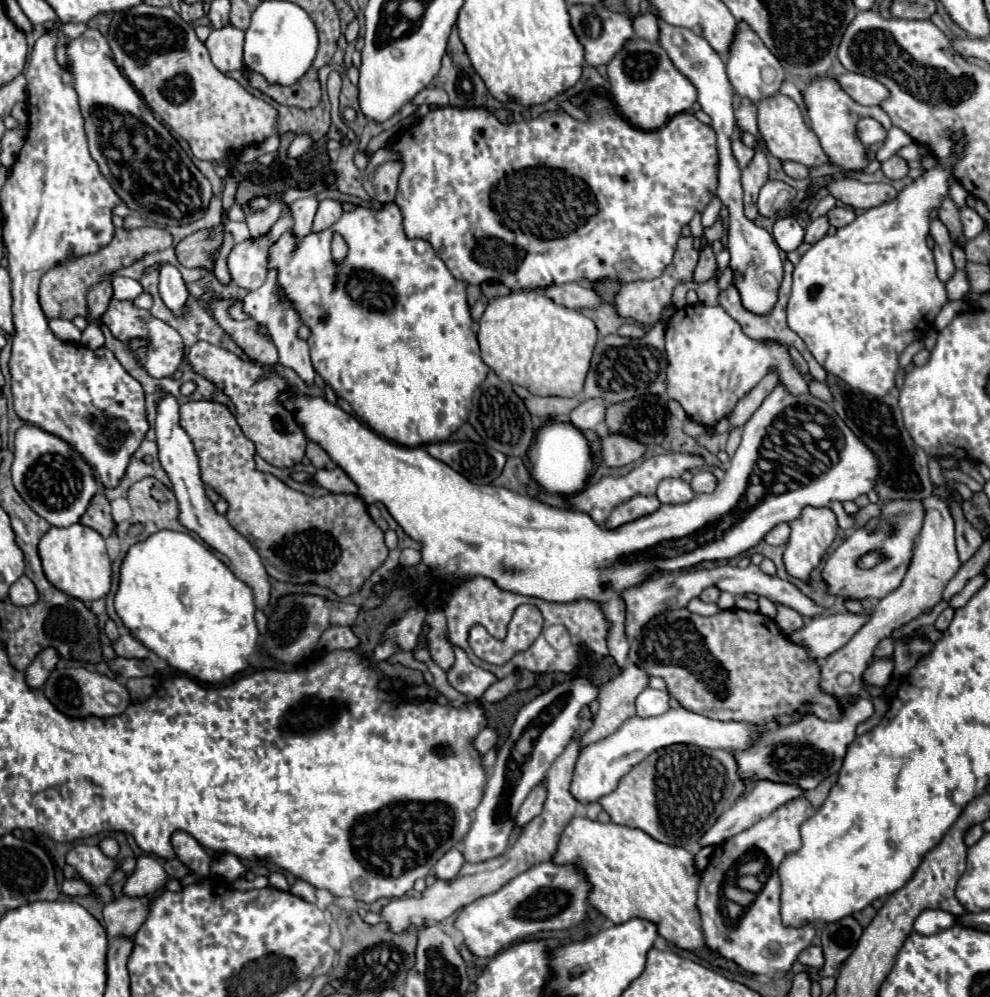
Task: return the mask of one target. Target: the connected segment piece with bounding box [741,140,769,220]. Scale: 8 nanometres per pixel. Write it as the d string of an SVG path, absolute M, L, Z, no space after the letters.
M759 140L755 144L755 156L753 160L743 168L743 190L745 190L745 216L749 220L755 220L759 216L755 204L757 204L757 194L761 190L761 186L769 180L767 172L769 172L769 162L767 156L763 152L763 140Z

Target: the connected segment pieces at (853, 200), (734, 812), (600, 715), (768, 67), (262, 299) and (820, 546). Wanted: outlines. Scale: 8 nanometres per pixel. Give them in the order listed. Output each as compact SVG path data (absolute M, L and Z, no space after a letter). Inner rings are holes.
M835 178L827 184L827 192L855 210L867 210L897 196L897 190L891 184L863 184L855 178Z
M761 780L759 784L749 786L747 792L739 794L739 796L731 802L731 806L723 812L723 816L715 822L715 826L709 828L709 830L703 834L703 838L699 840L699 846L705 848L705 846L719 846L719 844L723 844L725 840L729 840L729 838L737 836L739 832L743 832L743 830L751 828L753 824L757 824L761 818L769 816L773 810L777 810L777 808L779 808L781 804L785 804L787 800L793 800L793 798L797 798L797 796L801 796L801 794L803 794L801 788L795 788L795 786L791 786L791 784L771 784L769 780Z
M627 664L627 668L607 684L599 688L599 710L593 716L593 726L581 736L581 748L599 742L621 728L621 724L635 716L635 698L649 684L649 676L643 668Z
M737 22L737 30L729 46L729 54L727 54L727 76L739 96L759 102L767 96L773 96L779 90L785 78L785 72L779 60L771 54L771 50L763 44L763 40L749 28L749 24Z
M275 268L269 272L265 284L263 284L259 290L249 292L249 294L243 298L243 308L245 308L245 312L247 312L251 318L255 318L259 324L263 324L263 326L269 330L269 334L271 334L271 338L273 338L277 350L279 350L279 362L281 362L283 366L293 368L307 384L313 384L315 370L313 370L313 364L311 364L311 358L309 358L309 346L307 346L305 340L301 340L301 338L297 336L297 330L299 330L299 326L301 326L301 318L299 318L299 314L293 310L293 306L283 298L283 292L281 292L281 288L279 288L279 284L277 284L277 270L275 270Z
M807 506L801 514L801 518L791 522L791 536L789 542L785 546L783 552L783 562L785 562L785 570L789 576L803 580L805 584L809 584L809 576L811 572L821 564L823 556L827 554L829 546L833 544L837 534L837 520L835 514L829 508L811 508Z

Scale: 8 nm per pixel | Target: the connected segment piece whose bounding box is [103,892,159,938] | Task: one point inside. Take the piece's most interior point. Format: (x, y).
(123, 916)

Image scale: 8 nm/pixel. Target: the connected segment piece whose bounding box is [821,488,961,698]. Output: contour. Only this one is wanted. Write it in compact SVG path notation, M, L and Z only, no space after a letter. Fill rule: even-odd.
M935 488L933 496L923 500L923 506L927 510L925 524L923 524L919 542L915 546L915 556L913 556L913 562L907 570L903 584L895 592L891 592L889 596L885 596L883 600L877 602L873 614L871 614L871 620L849 640L847 646L843 646L841 650L837 650L837 652L833 652L831 656L825 658L825 662L821 666L821 688L823 688L823 692L837 696L837 698L851 696L851 694L863 696L861 676L863 676L869 660L873 658L873 650L879 644L879 640L891 636L893 630L899 630L901 626L905 626L907 622L911 622L913 618L921 616L923 612L931 610L935 604L941 602L943 588L957 574L957 570L961 566L957 550L955 550L955 524L953 524L953 518L949 514L947 502L945 502L947 496L949 494L947 494L945 488ZM845 672L853 676L853 682L849 686L839 684L839 676L845 674Z

